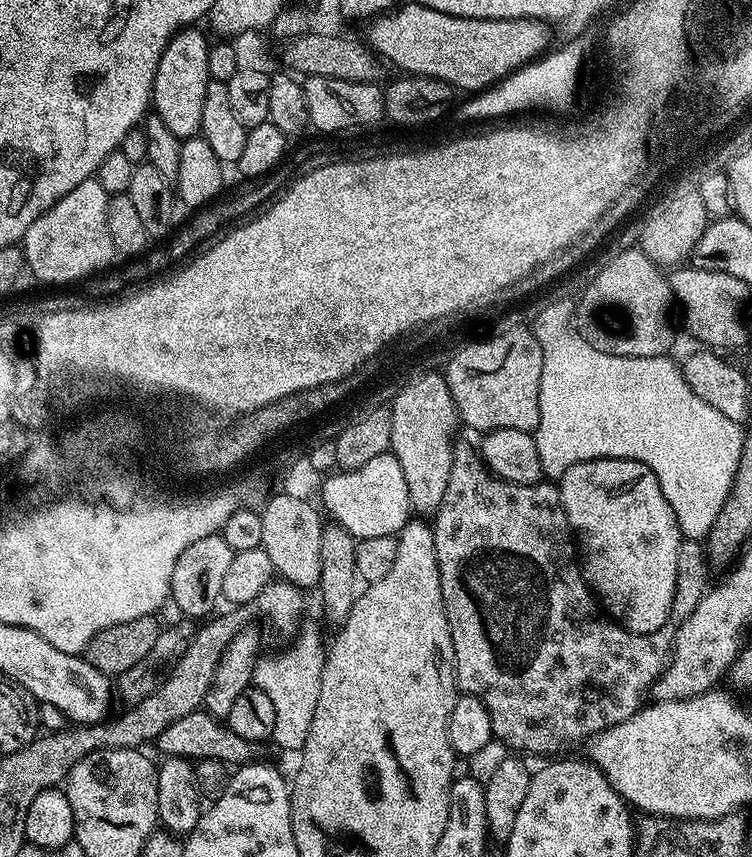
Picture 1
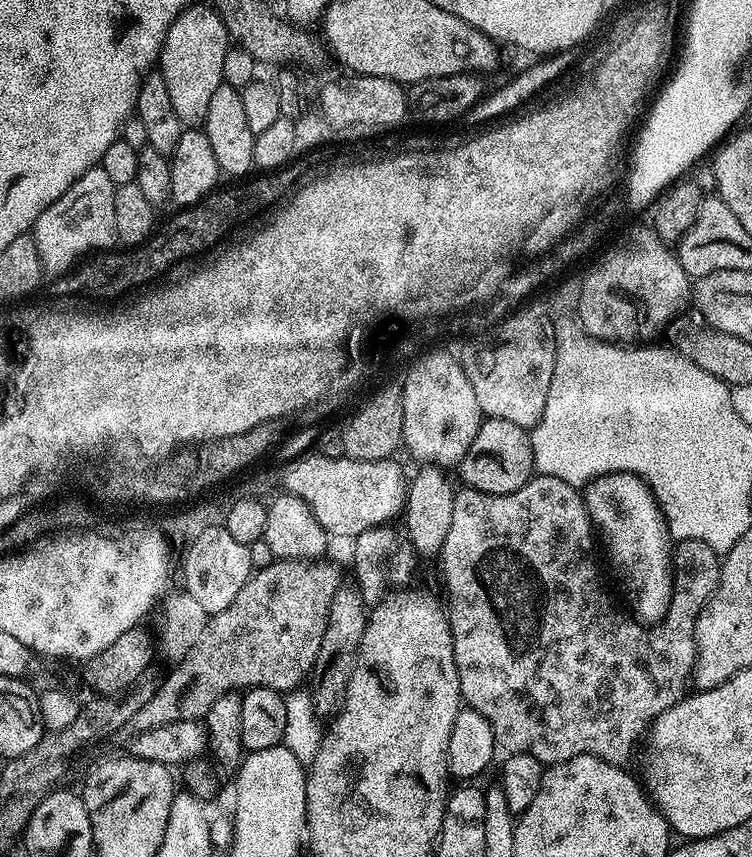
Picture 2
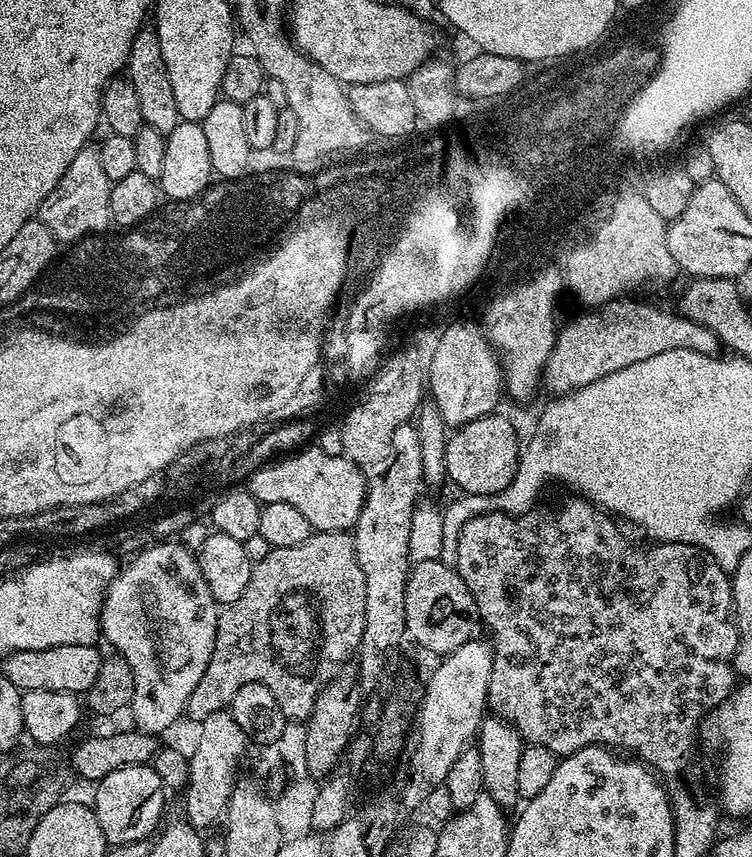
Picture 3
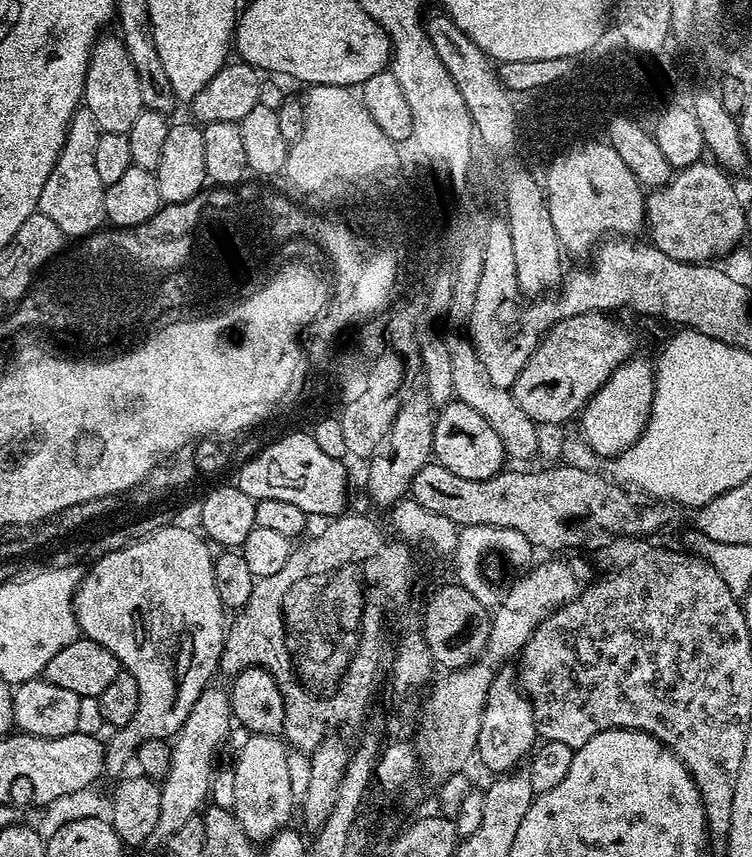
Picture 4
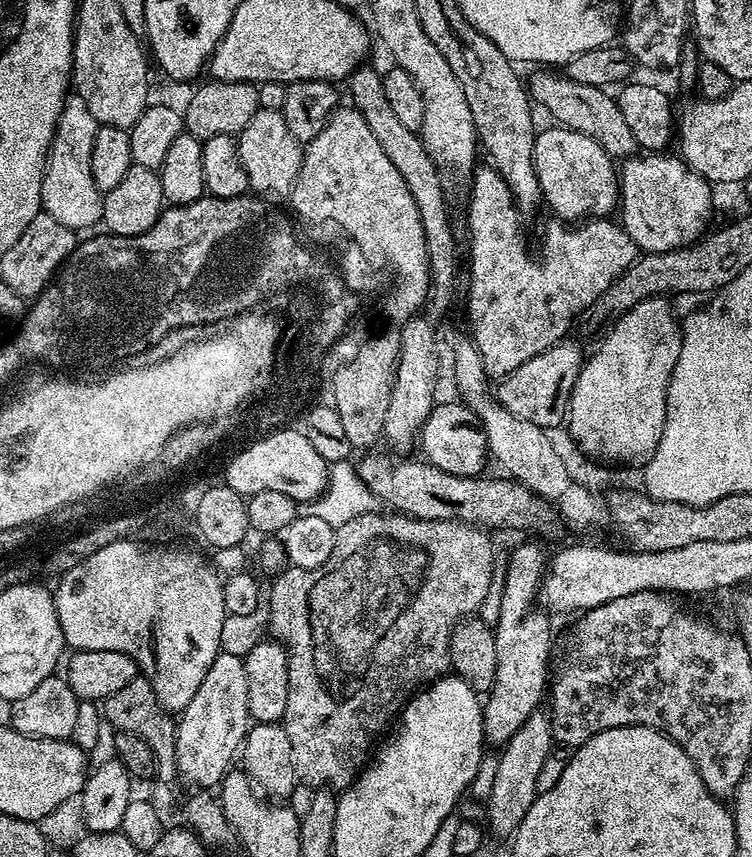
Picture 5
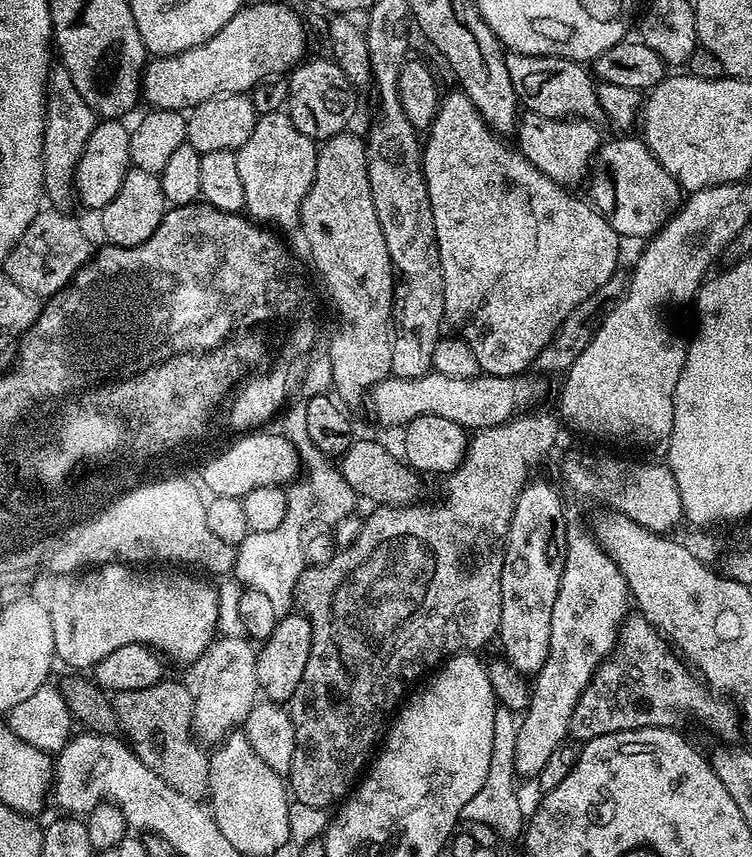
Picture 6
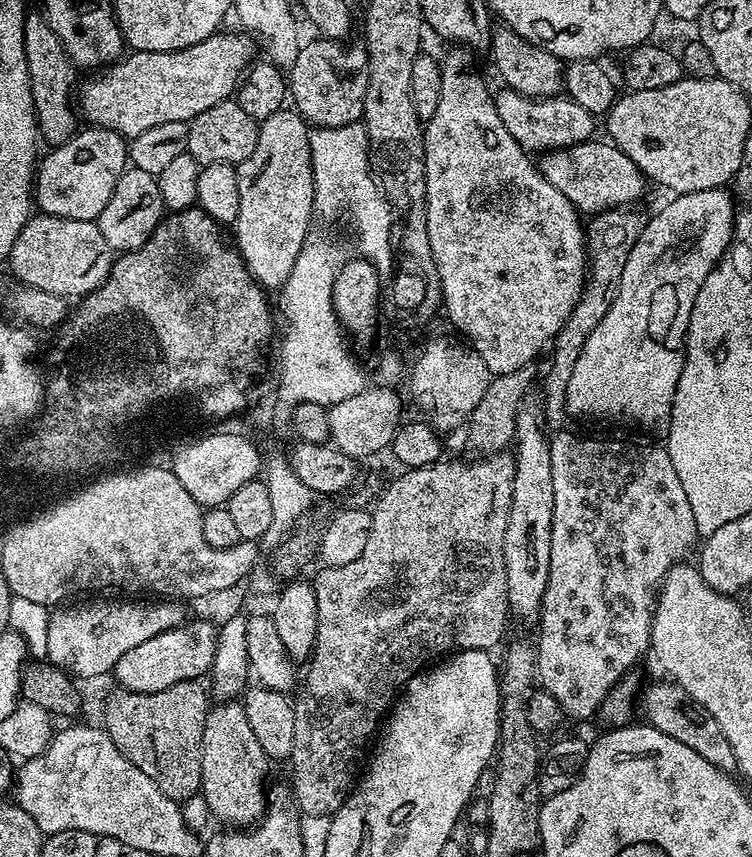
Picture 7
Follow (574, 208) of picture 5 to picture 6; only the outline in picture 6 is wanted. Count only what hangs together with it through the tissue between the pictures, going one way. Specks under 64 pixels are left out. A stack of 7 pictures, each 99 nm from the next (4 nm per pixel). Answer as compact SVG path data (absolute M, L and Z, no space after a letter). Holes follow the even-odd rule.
M525 111L519 117L514 133L515 143L531 164L542 174L546 174L556 184L573 186L590 172L590 165L602 143L602 135L597 125L590 120L565 118L555 120Z

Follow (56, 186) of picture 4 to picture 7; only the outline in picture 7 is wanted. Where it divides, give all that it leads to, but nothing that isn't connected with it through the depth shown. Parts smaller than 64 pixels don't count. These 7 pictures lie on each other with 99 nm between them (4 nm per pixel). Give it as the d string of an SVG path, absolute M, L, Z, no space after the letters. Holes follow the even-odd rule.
M29 15L24 21L24 49L26 50L26 66L30 74L30 90L36 111L38 136L48 146L65 144L78 131L78 108L74 103L74 84L72 88L72 59L62 46L62 38L50 30L43 15Z

